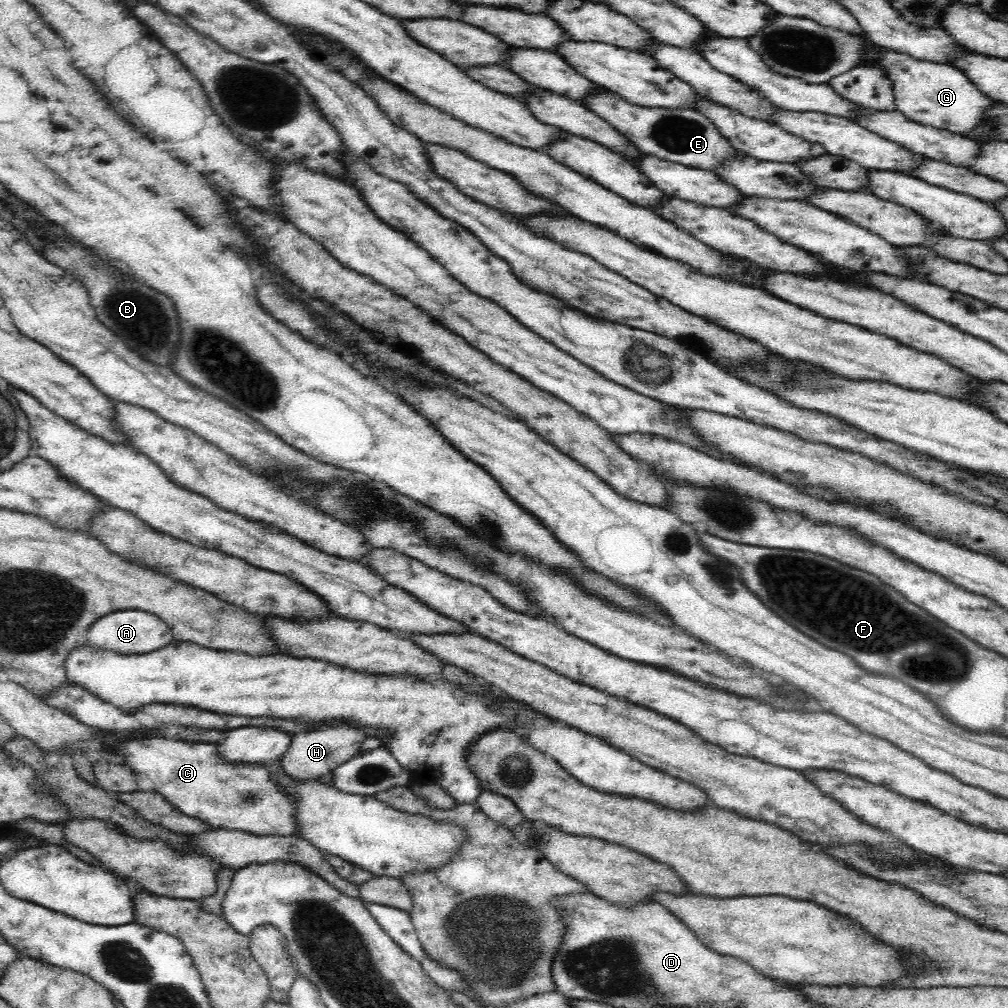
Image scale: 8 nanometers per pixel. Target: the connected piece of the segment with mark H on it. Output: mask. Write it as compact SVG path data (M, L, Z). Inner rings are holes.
M324 728L318 732L298 732L291 736L287 751L281 756L280 768L292 782L317 780L357 754L364 735L348 728Z

